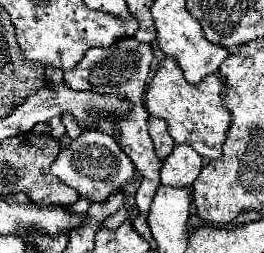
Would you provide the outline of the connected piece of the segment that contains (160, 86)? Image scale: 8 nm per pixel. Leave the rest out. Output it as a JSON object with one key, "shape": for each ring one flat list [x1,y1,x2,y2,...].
{"shape":[[167,56,161,60,155,76,149,82,147,90,147,110,155,118,163,118,169,128,169,136,175,144,189,144,199,156,217,160,221,158,221,148,231,126,231,114,223,106,223,92,227,90,225,80,219,74,207,76,199,84,189,84,183,78,183,70,177,60]]}

